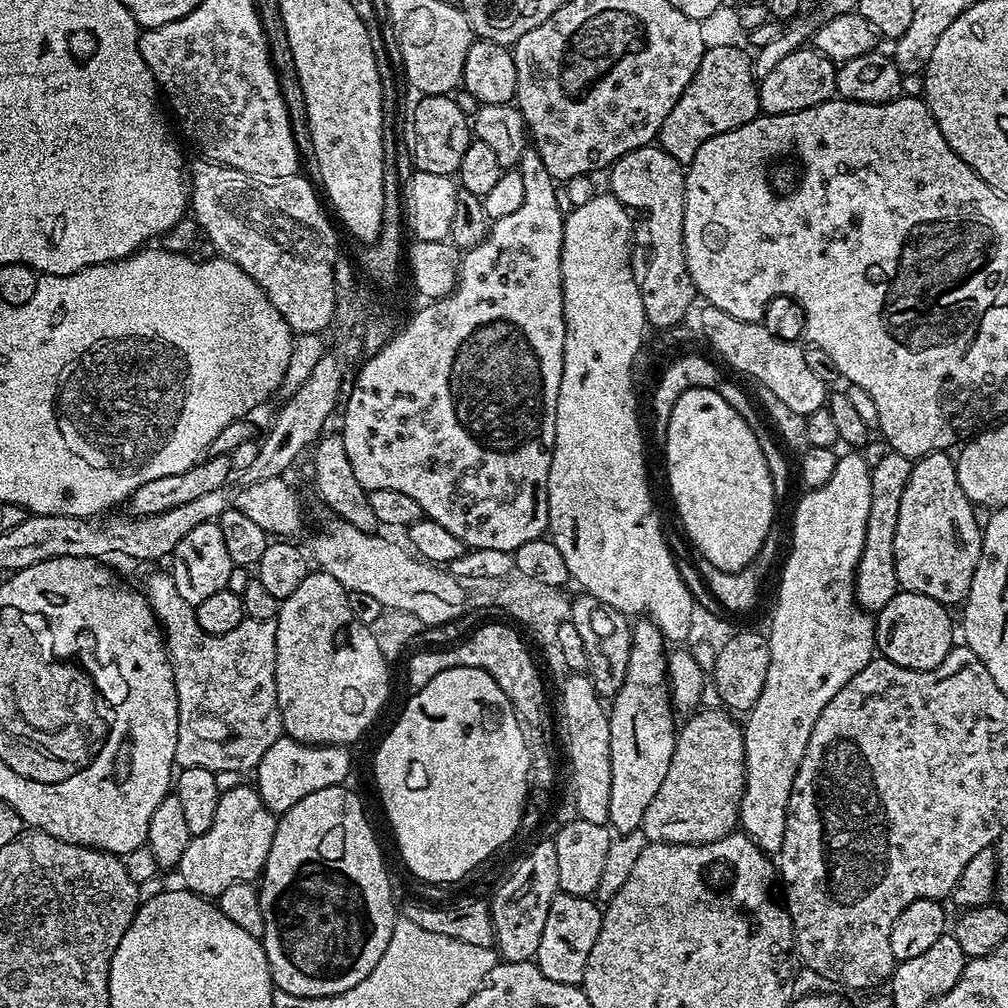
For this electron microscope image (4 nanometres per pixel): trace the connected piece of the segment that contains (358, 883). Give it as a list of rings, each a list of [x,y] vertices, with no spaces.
[[[338,784],[329,788],[307,794],[300,802],[286,810],[276,821],[274,842],[270,846],[270,854],[264,863],[262,879],[258,884],[262,918],[264,919],[264,935],[262,943],[268,959],[268,969],[272,975],[272,983],[286,994],[298,994],[302,998],[322,998],[337,996],[346,990],[356,988],[378,966],[378,958],[386,954],[386,946],[390,943],[390,934],[394,934],[394,926],[398,919],[398,904],[392,897],[392,880],[388,877],[388,868],[384,865],[384,852],[376,841],[376,832],[364,813],[364,804],[356,792],[351,792],[348,786]]]

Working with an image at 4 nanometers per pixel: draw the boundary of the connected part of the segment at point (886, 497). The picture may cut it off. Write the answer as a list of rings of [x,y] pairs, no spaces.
[[[891,450],[885,451],[885,456],[877,464],[871,465],[872,470],[872,501],[870,502],[870,518],[866,530],[866,542],[862,550],[862,558],[856,567],[856,601],[869,614],[878,614],[901,591],[898,574],[894,566],[894,530],[898,530],[898,510],[902,507],[902,490],[906,490],[906,482],[912,473],[913,461],[907,460],[902,454]]]

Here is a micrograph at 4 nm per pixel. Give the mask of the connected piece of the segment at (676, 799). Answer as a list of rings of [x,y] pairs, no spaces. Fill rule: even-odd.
[[[719,707],[706,708],[691,715],[688,718],[690,720],[679,727],[674,758],[670,758],[670,770],[666,770],[666,779],[663,780],[662,786],[658,786],[658,794],[654,794],[650,806],[646,806],[646,814],[639,828],[653,844],[718,842],[737,831],[740,822],[740,803],[744,793],[744,730],[735,715]]]

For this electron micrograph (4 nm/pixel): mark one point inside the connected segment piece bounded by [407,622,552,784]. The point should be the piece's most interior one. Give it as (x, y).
(497, 649)

